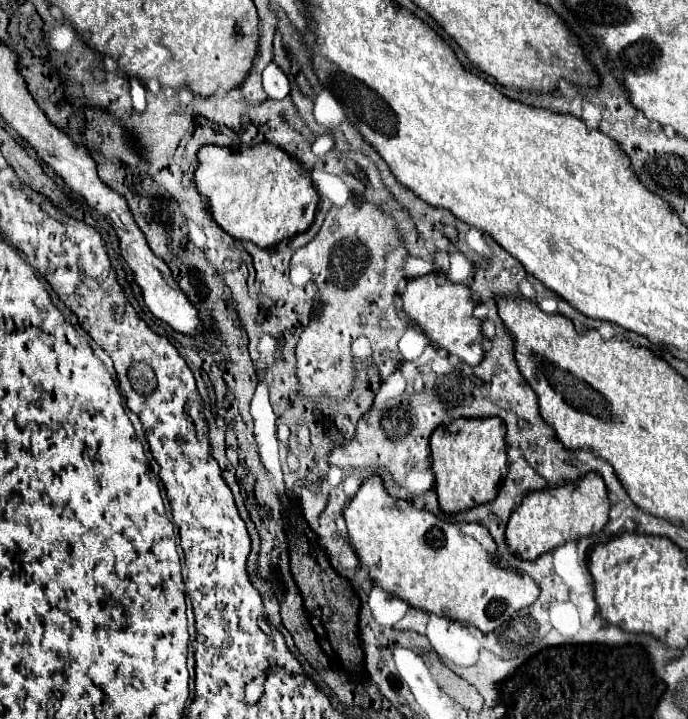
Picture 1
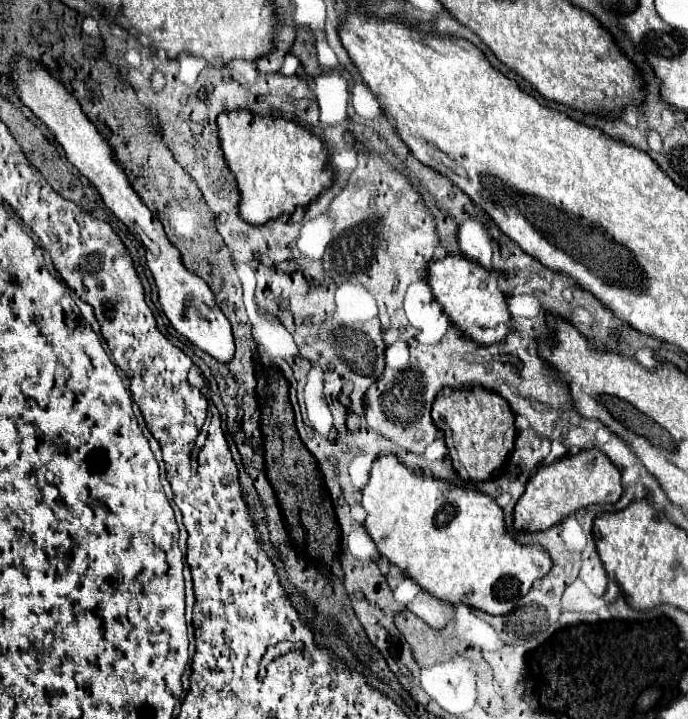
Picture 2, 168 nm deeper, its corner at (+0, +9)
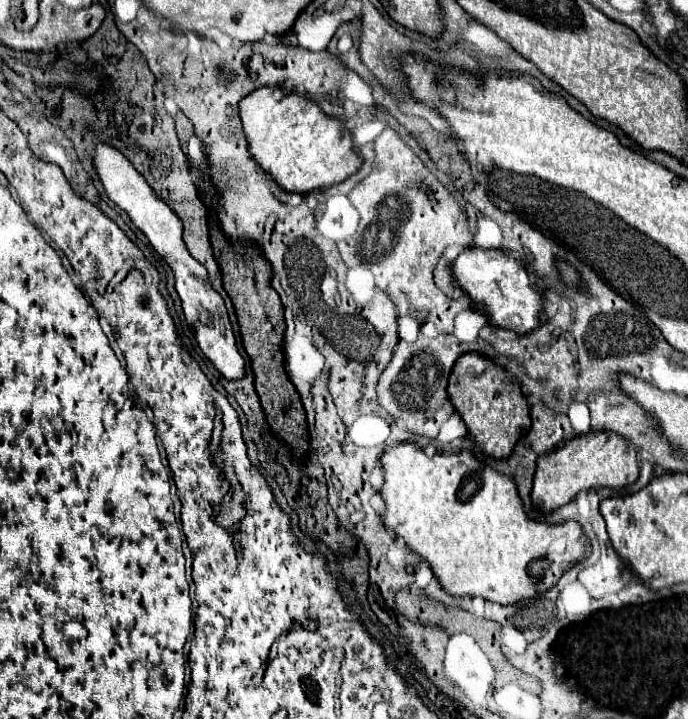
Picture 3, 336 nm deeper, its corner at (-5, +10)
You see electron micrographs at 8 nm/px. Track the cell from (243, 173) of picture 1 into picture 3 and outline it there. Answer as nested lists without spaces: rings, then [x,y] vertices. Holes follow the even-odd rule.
[[[261,87],[239,103],[239,117],[251,157],[287,193],[307,195],[315,189],[333,187],[357,173],[363,163],[353,149],[345,125],[339,119],[327,117],[317,105],[299,95]]]

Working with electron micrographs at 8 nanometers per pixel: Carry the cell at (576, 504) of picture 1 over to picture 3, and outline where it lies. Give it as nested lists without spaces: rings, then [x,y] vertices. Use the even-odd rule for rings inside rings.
[[[587,433],[567,441],[563,447],[553,449],[545,457],[541,457],[541,461],[537,461],[531,499],[537,509],[549,513],[573,501],[573,497],[581,491],[599,487],[623,489],[627,485],[633,485],[637,477],[637,453],[633,449],[627,449],[623,437],[617,437],[613,433]]]

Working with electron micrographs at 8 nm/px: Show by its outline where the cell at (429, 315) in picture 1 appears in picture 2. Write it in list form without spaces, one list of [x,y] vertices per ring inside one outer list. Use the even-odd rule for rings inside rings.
[[[448,254],[446,258],[432,262],[428,284],[434,298],[444,306],[444,312],[450,316],[454,326],[458,326],[466,336],[480,344],[496,344],[504,342],[512,320],[506,294],[498,288],[498,276],[500,274],[496,270],[486,270],[462,254]]]

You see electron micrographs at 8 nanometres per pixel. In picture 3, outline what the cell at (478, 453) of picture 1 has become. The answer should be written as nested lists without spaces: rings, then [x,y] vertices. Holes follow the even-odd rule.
[[[463,355],[453,365],[449,375],[447,395],[455,411],[467,425],[471,439],[477,447],[495,459],[507,459],[515,443],[523,437],[529,427],[529,405],[519,385],[513,383],[513,377],[495,367],[487,357],[481,355]]]

